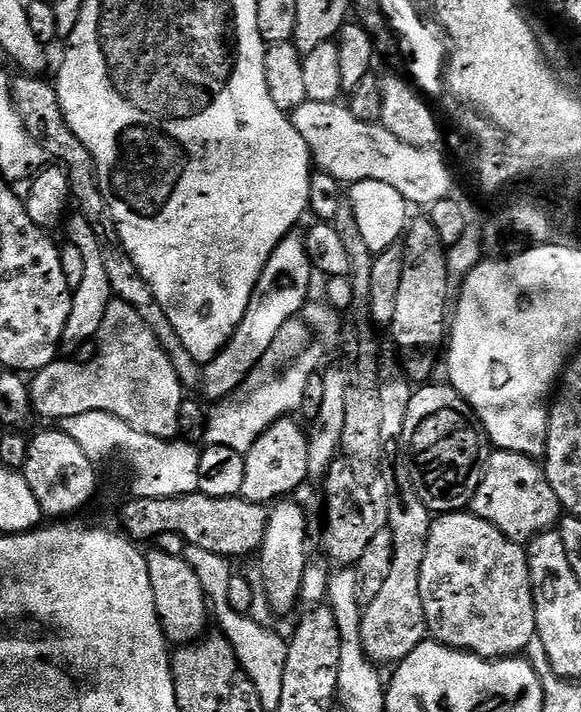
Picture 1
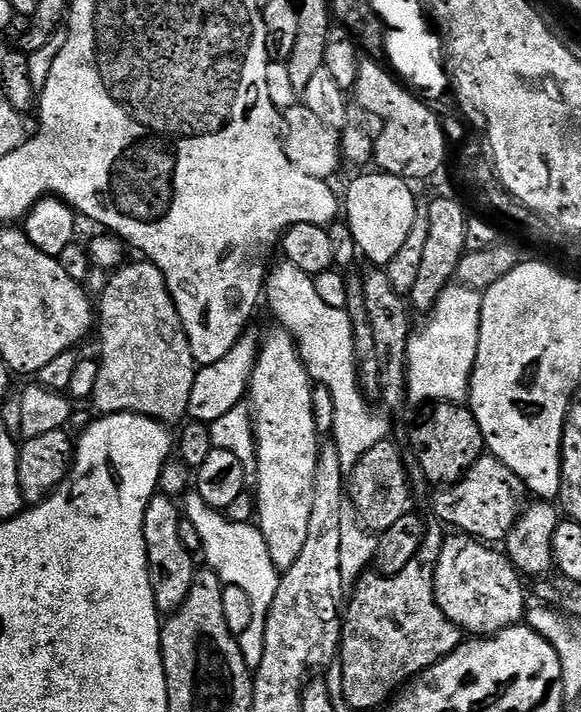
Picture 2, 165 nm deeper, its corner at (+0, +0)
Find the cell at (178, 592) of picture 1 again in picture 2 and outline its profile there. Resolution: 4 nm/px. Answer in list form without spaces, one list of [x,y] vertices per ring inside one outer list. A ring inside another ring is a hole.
[[[167,494],[153,496],[144,515],[144,537],[148,551],[148,569],[150,582],[154,590],[156,607],[161,613],[171,614],[179,610],[192,589],[192,583],[198,571],[193,553],[183,546],[179,534],[179,522],[182,519],[182,508],[173,497]]]

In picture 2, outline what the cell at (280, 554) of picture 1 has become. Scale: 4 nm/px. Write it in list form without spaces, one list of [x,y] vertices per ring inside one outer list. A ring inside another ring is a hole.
[[[283,330],[275,331],[259,345],[256,365],[250,381],[250,400],[252,396],[251,407],[254,409],[256,429],[254,499],[259,530],[266,538],[270,558],[278,570],[287,570],[290,566],[294,566],[294,562],[298,562],[298,554],[302,554],[302,545],[306,542],[306,530],[310,530],[310,506],[314,502],[314,474],[318,466],[322,439],[320,440],[319,434],[316,433],[316,408],[312,405],[314,381],[302,362],[292,335]]]

